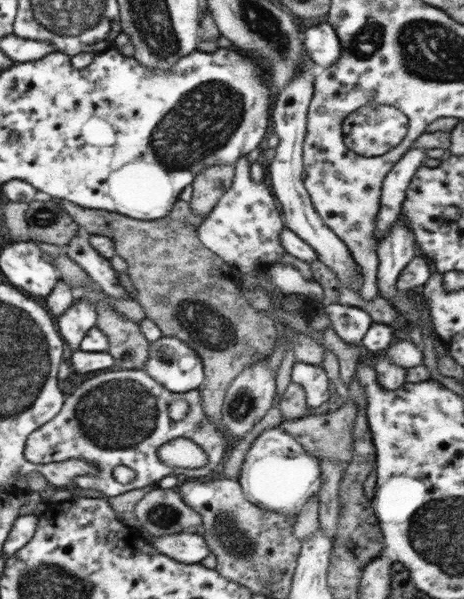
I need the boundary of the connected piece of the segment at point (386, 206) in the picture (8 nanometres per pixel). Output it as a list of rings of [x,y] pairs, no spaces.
[[[412,148],[385,176],[380,201],[381,210],[377,214],[377,230],[375,230],[374,235],[377,244],[389,235],[389,229],[393,227],[393,223],[400,216],[409,184],[415,178],[417,169],[424,166],[423,162],[425,162],[426,158],[427,150]]]

